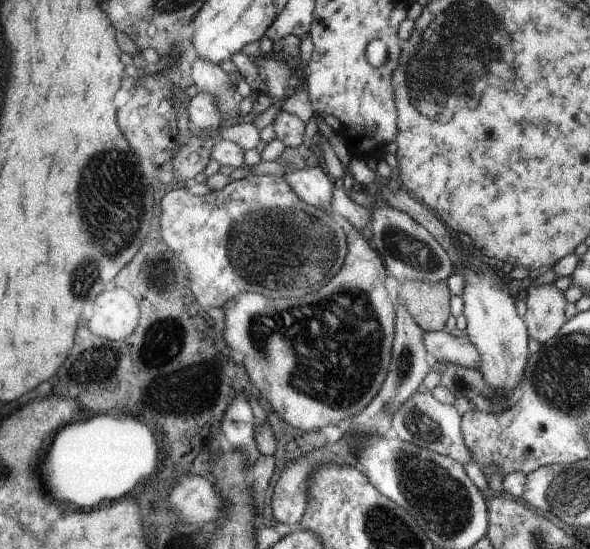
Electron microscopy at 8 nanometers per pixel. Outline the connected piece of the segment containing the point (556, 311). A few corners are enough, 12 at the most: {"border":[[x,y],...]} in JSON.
{"border":[[554,283],[529,287],[524,321],[545,344],[565,323],[565,297]]}

